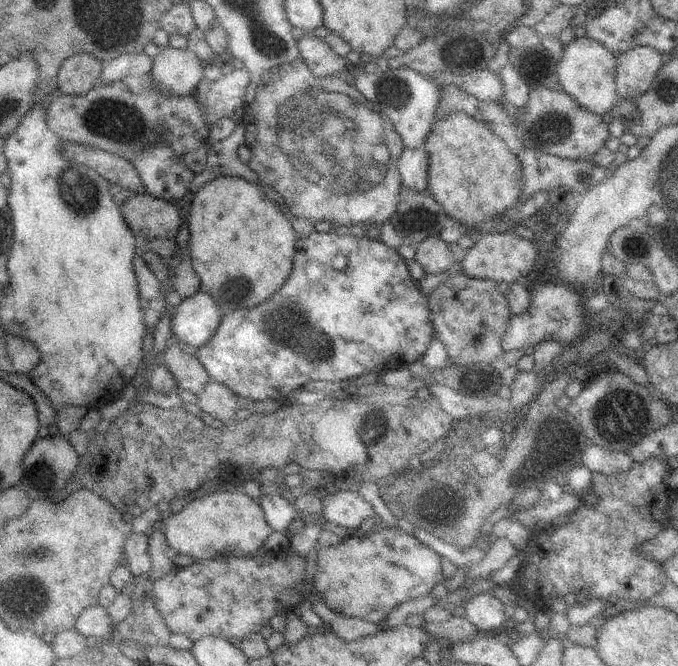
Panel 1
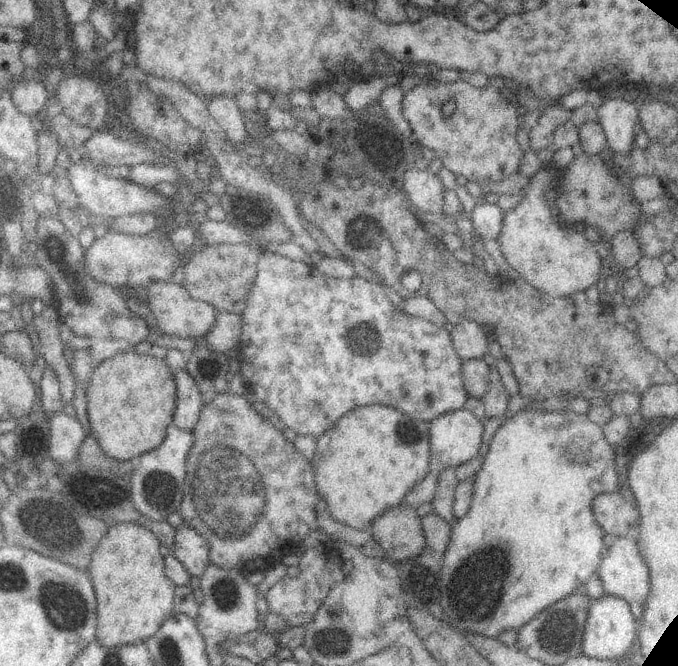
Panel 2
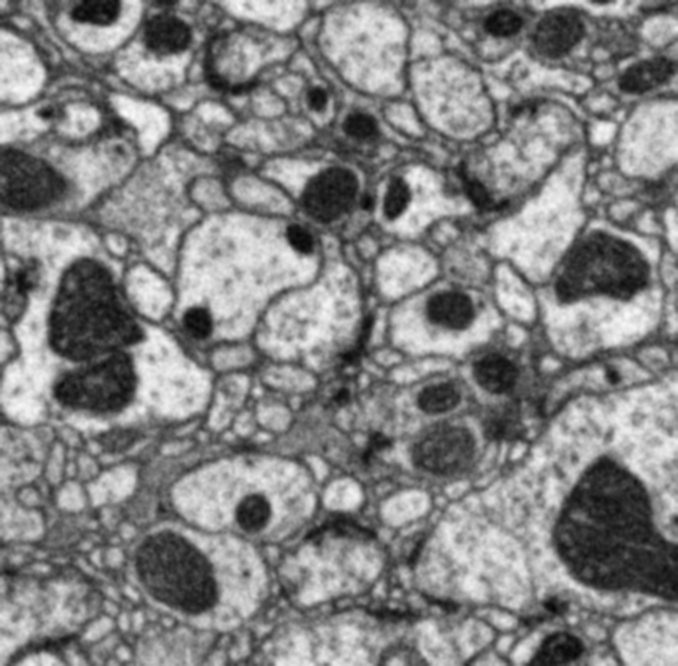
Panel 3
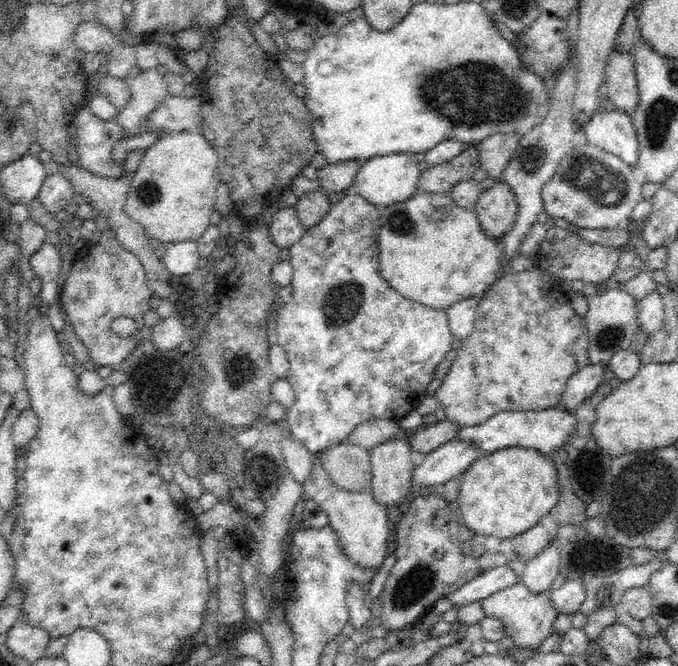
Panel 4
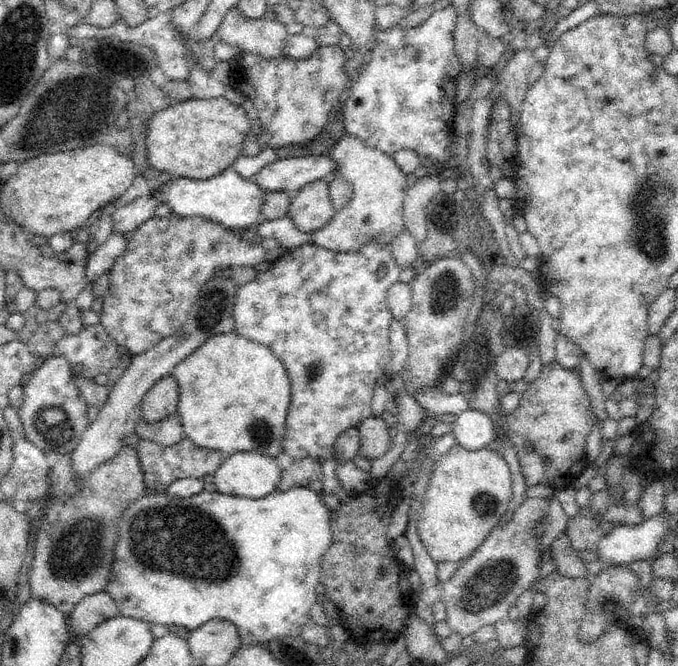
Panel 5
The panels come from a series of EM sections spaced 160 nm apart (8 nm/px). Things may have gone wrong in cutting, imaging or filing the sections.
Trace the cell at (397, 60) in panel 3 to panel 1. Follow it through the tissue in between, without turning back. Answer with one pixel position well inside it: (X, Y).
(357, 2)

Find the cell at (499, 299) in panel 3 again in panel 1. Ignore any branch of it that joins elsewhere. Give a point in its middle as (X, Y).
(413, 164)

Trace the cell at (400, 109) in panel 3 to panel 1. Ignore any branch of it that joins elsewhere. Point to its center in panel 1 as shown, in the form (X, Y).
(321, 59)

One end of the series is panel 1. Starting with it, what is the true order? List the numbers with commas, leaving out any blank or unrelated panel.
1, 2, 4, 5, 3

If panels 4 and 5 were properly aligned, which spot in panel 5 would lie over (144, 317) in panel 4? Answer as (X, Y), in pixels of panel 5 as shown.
(525, 393)

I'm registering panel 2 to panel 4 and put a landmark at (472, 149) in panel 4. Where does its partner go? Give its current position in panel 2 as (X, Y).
(448, 532)

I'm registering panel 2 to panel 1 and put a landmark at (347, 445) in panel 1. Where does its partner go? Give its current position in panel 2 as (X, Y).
(399, 238)

